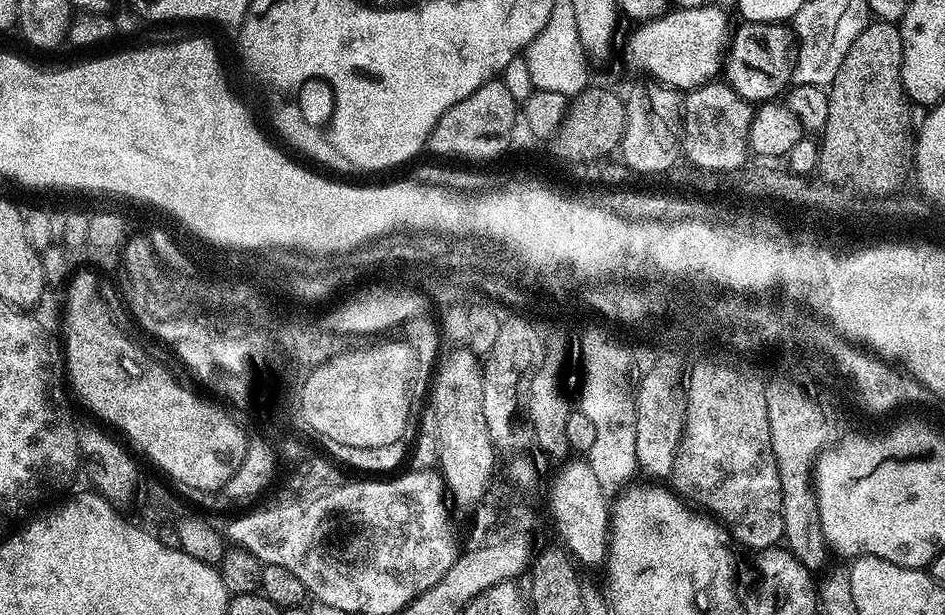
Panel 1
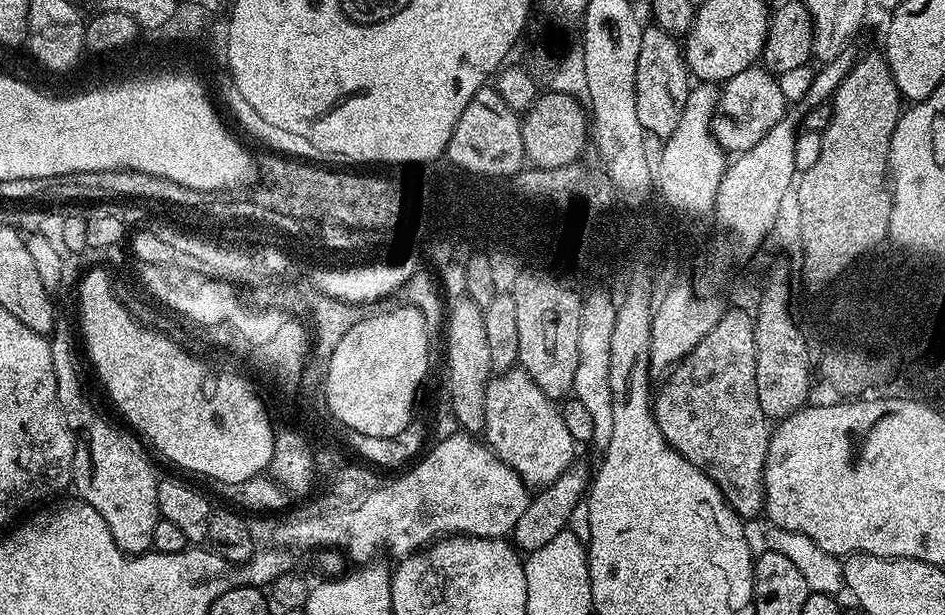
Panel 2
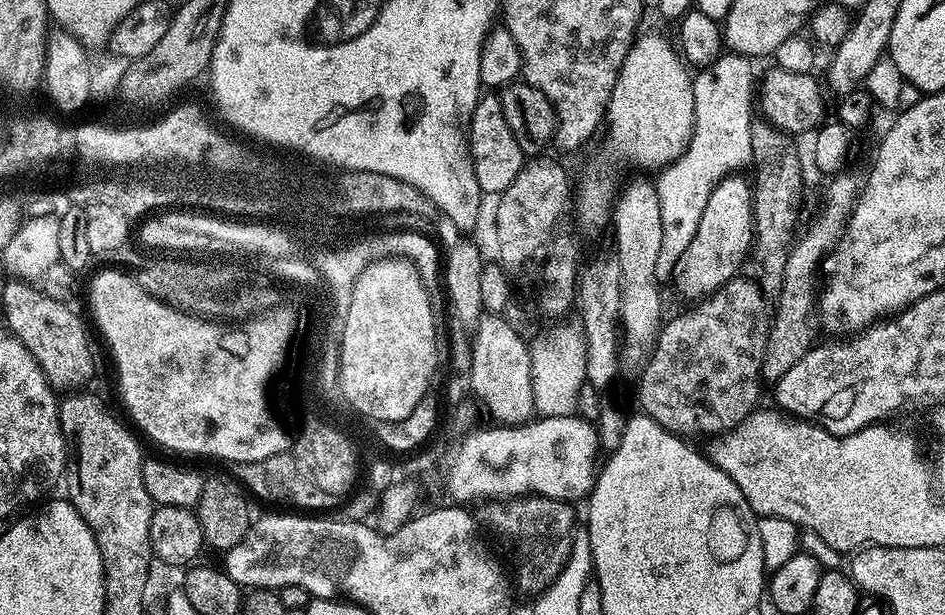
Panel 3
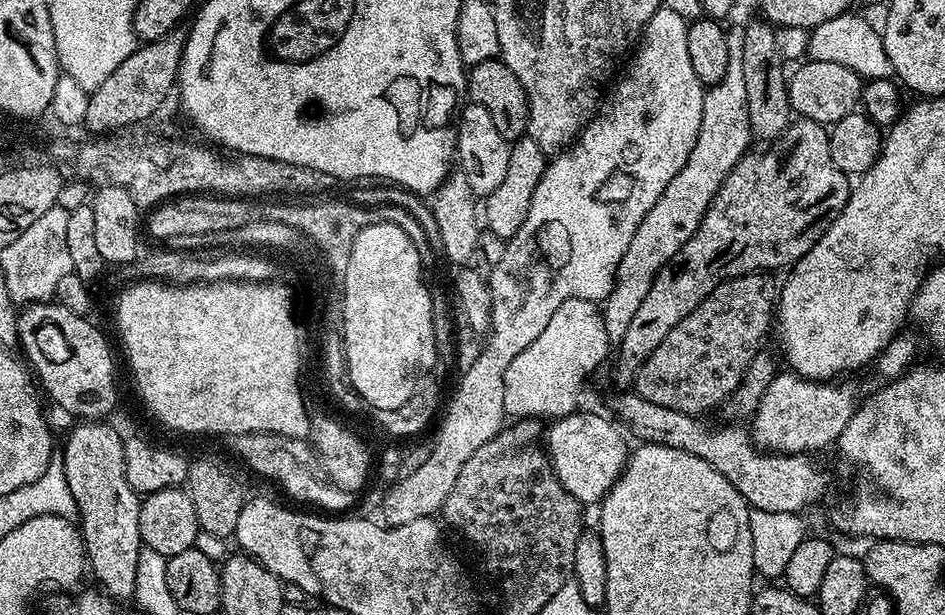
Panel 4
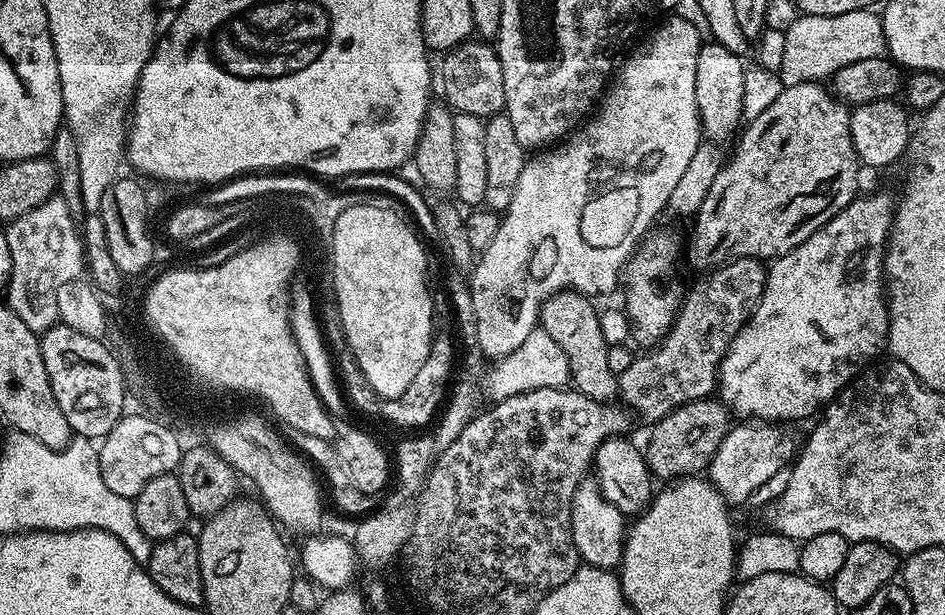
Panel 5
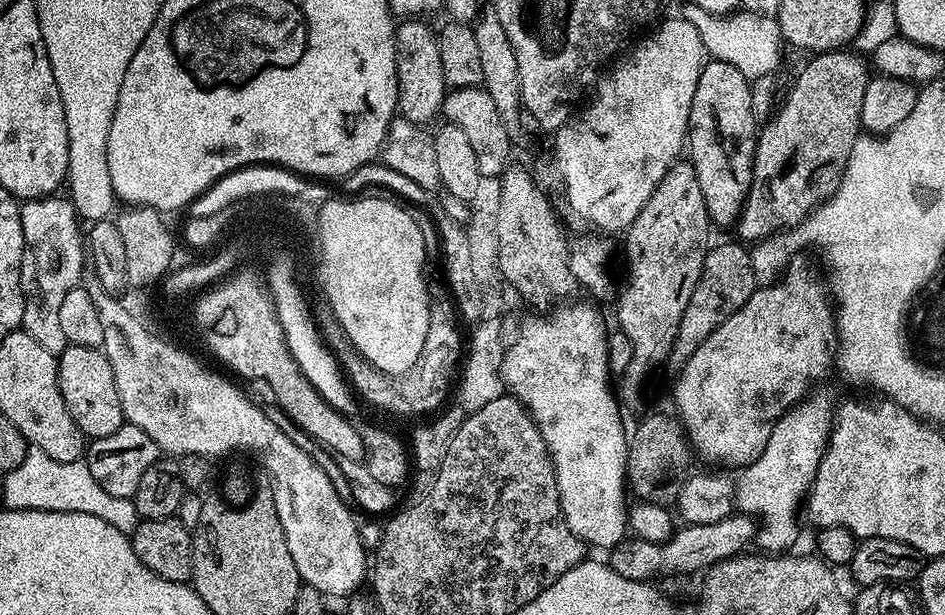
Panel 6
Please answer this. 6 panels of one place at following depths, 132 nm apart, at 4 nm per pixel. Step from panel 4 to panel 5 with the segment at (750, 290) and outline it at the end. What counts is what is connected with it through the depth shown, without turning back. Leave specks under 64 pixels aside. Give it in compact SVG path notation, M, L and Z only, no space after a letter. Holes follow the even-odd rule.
M738 258L721 268L713 268L699 277L700 281L682 296L682 303L676 320L673 322L662 341L651 350L645 351L645 356L637 355L626 370L619 374L619 395L644 420L655 422L670 414L678 406L689 404L695 400L711 397L718 388L718 373L720 363L728 347L746 326L752 317L753 310L762 298L762 290L768 277L765 265L754 258Z

